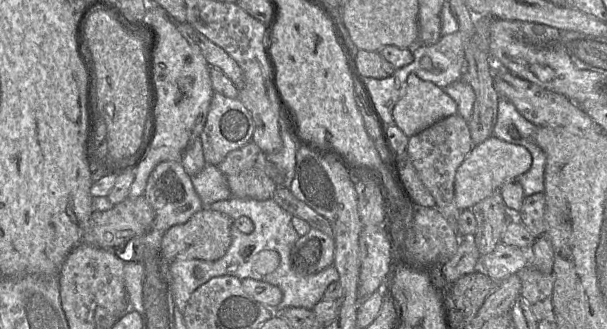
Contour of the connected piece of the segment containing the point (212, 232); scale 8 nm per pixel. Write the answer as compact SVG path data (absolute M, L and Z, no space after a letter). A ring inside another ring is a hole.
M203 207L187 222L170 227L163 235L161 253L170 263L176 258L215 261L227 252L231 244L231 225L233 220L225 214Z

